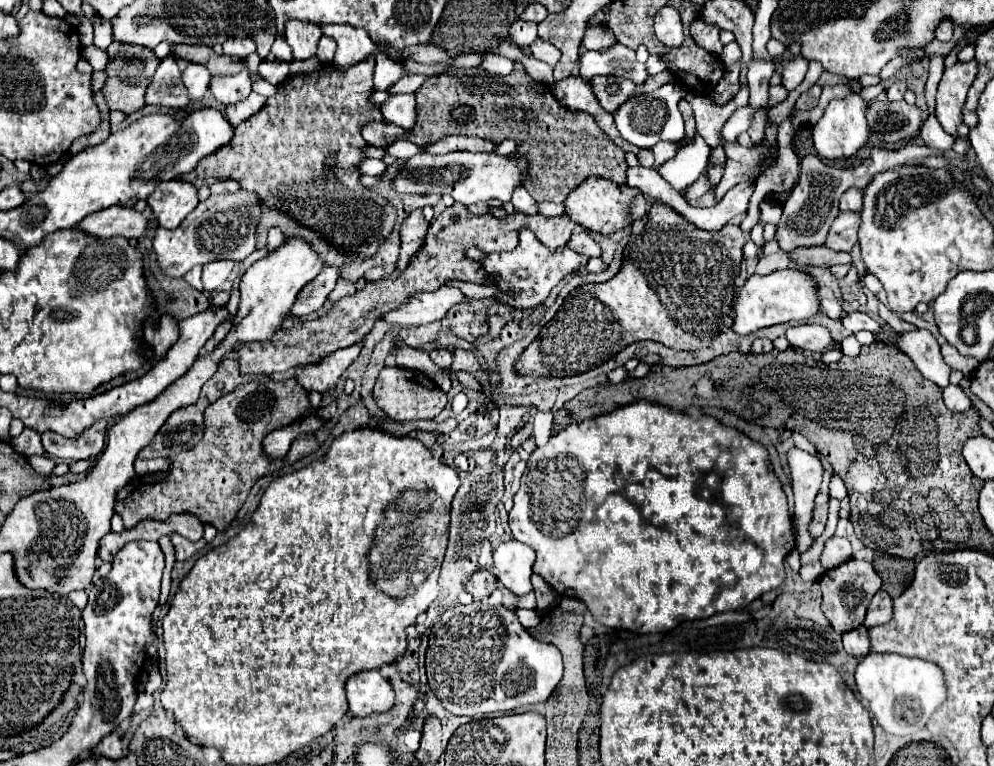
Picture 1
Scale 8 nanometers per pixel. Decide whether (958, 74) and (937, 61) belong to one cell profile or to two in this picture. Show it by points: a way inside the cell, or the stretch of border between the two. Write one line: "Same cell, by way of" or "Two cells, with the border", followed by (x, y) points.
Two cells, with the border (935, 115), (935, 97), (937, 94), (938, 84), (942, 79), (945, 69)

